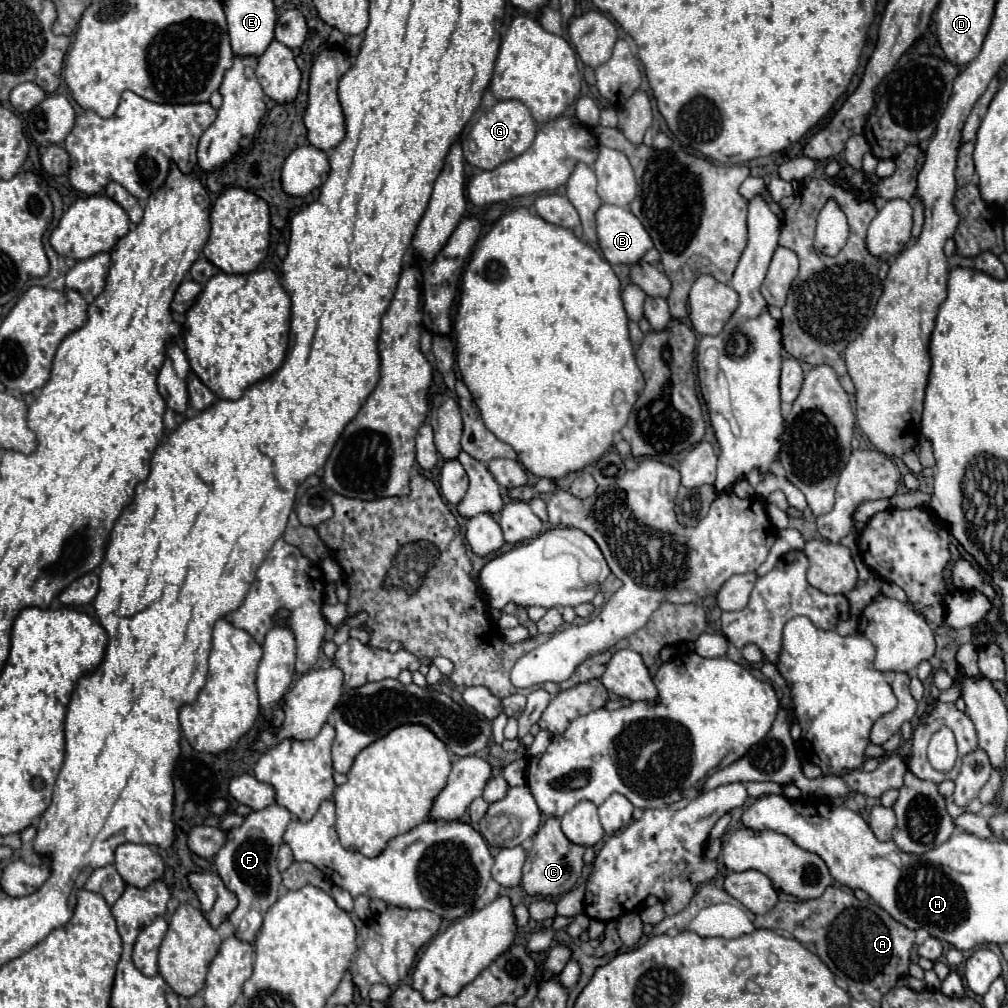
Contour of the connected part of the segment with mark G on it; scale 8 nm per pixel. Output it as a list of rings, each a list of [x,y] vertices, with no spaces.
[[[520,100],[496,102],[470,126],[466,138],[462,140],[464,160],[480,170],[494,170],[502,162],[520,156],[532,144],[534,136],[536,136],[536,122],[530,110]]]

